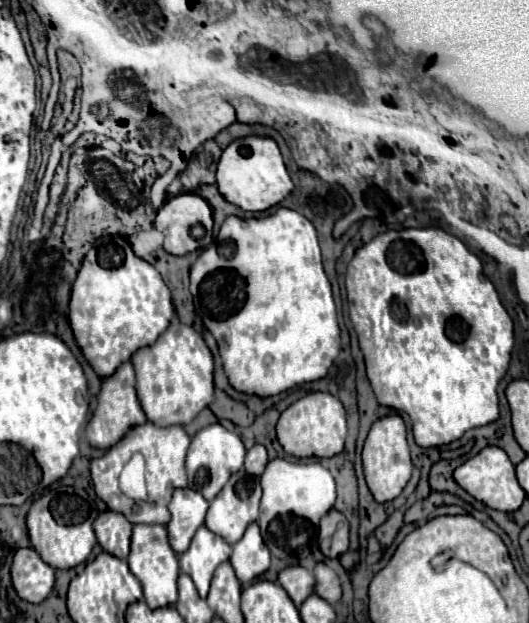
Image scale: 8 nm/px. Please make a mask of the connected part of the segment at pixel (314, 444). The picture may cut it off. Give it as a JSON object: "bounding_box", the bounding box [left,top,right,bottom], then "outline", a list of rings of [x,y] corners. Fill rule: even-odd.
{"bounding_box":[277,393,347,459],"outline":[[[309,393],[303,399],[291,403],[277,421],[277,441],[281,447],[299,459],[305,457],[333,457],[343,451],[347,437],[347,425],[345,425],[345,409],[337,397],[331,393]]]}

